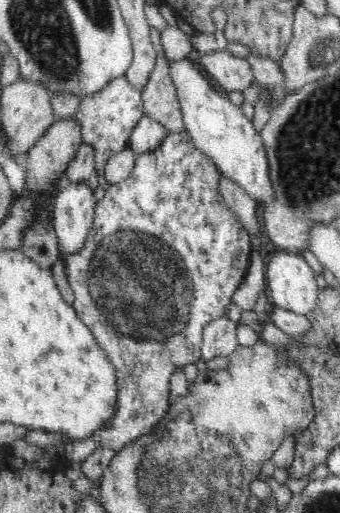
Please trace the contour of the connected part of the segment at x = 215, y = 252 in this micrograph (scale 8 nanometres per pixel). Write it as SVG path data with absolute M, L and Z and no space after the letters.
M184 130L179 133L171 133L158 148L140 154L129 177L121 182L111 184L105 190L102 200L96 203L93 225L85 246L78 252L78 255L70 258L65 272L75 294L71 305L76 309L80 319L92 331L102 348L108 351L108 356L110 356L114 367L116 367L119 394L118 412L112 426L110 426L110 430L94 436L94 441L84 441L76 445L64 444L66 460L82 463L86 460L86 456L90 452L94 452L94 449L99 446L108 446L116 452L122 452L129 445L137 444L144 439L144 436L156 435L160 424L164 422L166 416L170 415L176 398L174 390L172 390L171 374L176 374L176 370L184 372L186 366L194 366L196 362L200 362L204 327L211 320L216 320L219 316L226 314L226 310L230 306L232 292L238 286L248 266L249 252L251 251L251 240L240 230L240 227L235 222L235 217L228 210L222 196L222 178L223 176L219 170L214 164L205 159L205 156L193 143L192 137Z

